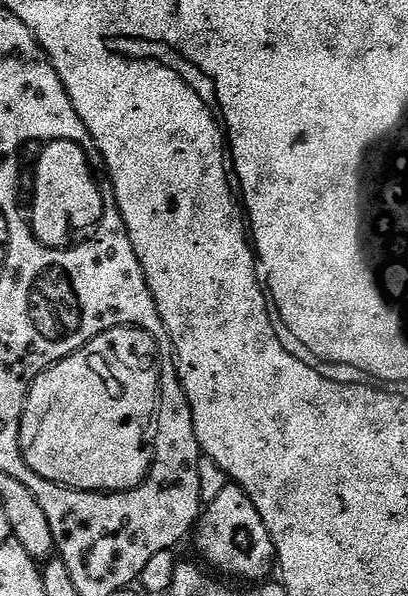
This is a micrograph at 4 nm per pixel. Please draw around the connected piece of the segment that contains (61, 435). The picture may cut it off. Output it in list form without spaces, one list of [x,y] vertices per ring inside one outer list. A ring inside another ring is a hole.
[[[138,327],[106,329],[84,349],[79,349],[63,361],[58,361],[56,365],[49,366],[45,372],[35,377],[35,382],[27,393],[19,436],[25,463],[29,463],[29,467],[33,467],[33,471],[37,471],[37,475],[41,475],[46,481],[56,481],[59,485],[67,485],[71,489],[84,489],[90,493],[124,493],[127,489],[136,489],[151,469],[153,453],[149,448],[149,438],[145,435],[145,430],[147,421],[151,421],[151,405],[155,405],[155,397],[158,394],[155,390],[155,345],[151,345],[151,340],[143,337],[143,332]]]

